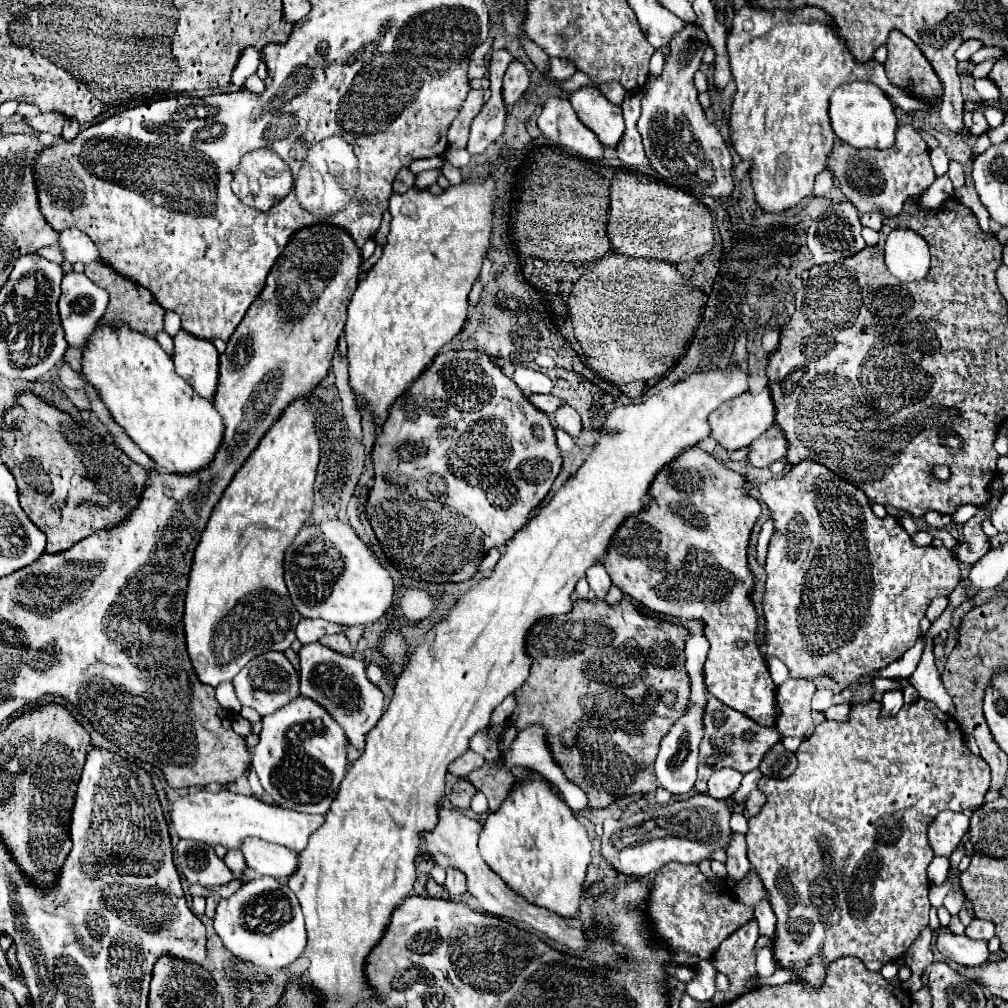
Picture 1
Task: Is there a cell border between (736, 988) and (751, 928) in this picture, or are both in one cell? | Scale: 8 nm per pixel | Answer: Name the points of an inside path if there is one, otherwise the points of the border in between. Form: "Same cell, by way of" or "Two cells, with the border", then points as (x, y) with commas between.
Same cell, by way of (739, 975), (739, 956), (749, 942)

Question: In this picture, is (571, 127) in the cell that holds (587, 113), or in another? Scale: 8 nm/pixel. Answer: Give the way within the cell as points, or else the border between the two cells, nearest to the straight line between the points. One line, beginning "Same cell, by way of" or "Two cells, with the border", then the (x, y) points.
Two cells, with the border (569, 98), (578, 119), (596, 135), (598, 141), (604, 145), (607, 151)

